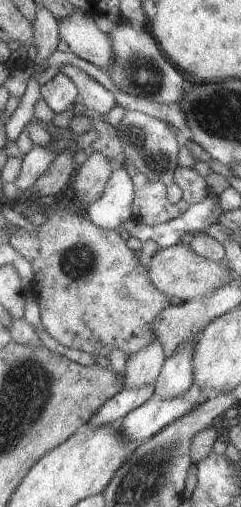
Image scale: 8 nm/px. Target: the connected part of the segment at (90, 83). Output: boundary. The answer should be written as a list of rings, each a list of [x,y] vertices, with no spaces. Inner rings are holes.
[[[64,63],[59,68],[61,73],[76,82],[80,92],[79,103],[81,108],[107,114],[116,105],[115,96],[81,68],[72,63]]]

